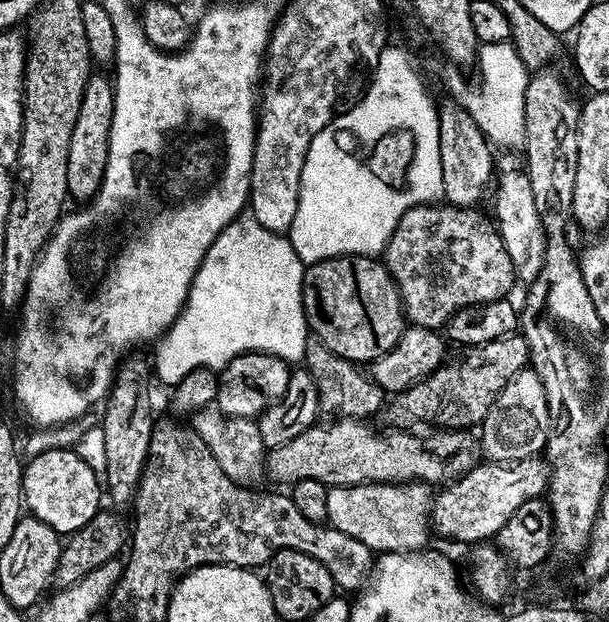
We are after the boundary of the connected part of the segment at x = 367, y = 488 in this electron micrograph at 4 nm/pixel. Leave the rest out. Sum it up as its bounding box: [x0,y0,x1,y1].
[327,483,433,553]

